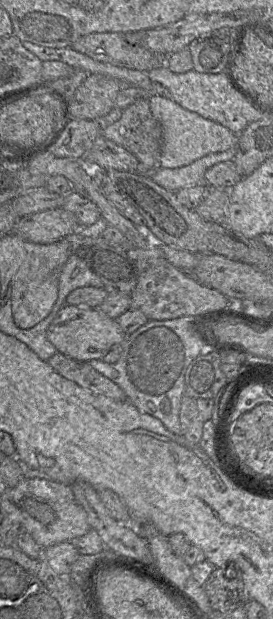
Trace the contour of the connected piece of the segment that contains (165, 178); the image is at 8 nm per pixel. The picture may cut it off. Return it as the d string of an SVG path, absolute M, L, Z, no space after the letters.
M235 146L224 152L209 153L189 165L179 168L160 168L150 178L163 188L176 192L179 189L204 183L205 172L213 165L232 161Z

